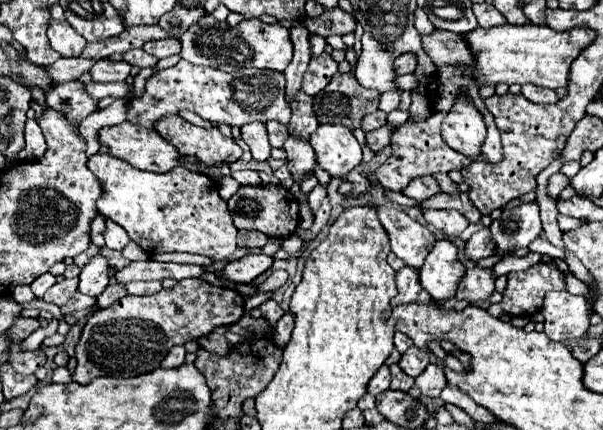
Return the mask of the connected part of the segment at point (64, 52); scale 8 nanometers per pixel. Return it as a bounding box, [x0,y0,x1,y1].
[47,18,87,58]

